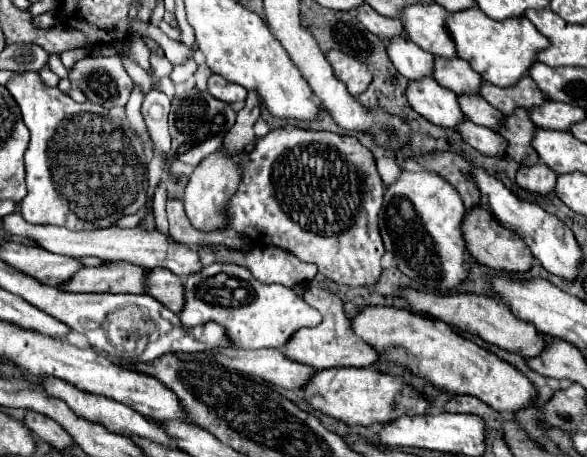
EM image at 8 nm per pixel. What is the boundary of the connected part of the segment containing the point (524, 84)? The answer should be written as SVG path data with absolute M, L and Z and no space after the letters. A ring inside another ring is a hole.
M524 75L518 83L510 87L498 87L498 85L484 81L480 85L480 95L504 115L510 115L516 107L530 109L546 101L542 91L536 87L536 83L528 75Z

